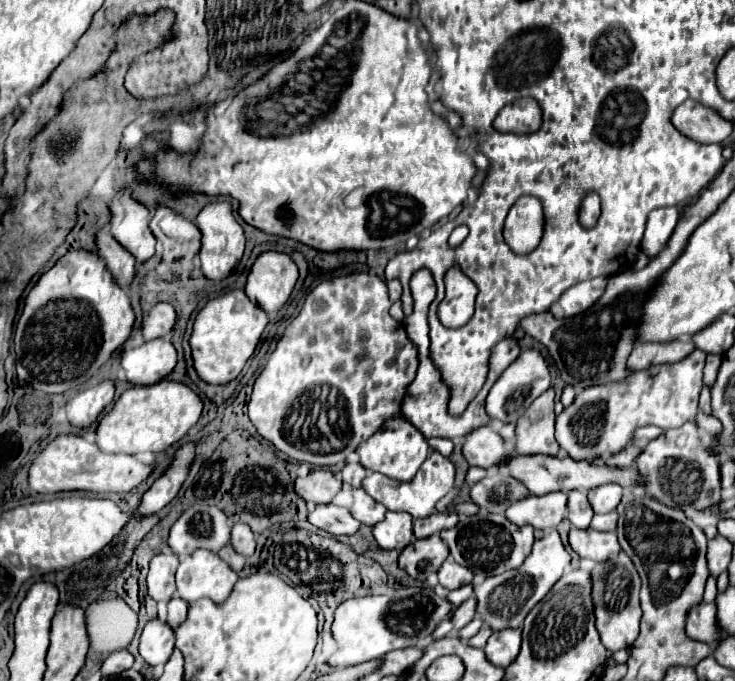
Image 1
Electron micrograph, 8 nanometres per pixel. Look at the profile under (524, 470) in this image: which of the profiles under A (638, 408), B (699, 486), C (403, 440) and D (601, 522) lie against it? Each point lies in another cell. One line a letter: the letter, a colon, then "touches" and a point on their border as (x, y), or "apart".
A: touches (574, 459)
B: touches (637, 475)
C: apart
D: apart

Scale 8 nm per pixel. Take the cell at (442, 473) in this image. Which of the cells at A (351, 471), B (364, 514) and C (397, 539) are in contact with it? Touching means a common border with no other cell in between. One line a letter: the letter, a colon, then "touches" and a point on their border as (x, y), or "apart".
A: touches (363, 479)
B: touches (374, 499)
C: touches (403, 512)

